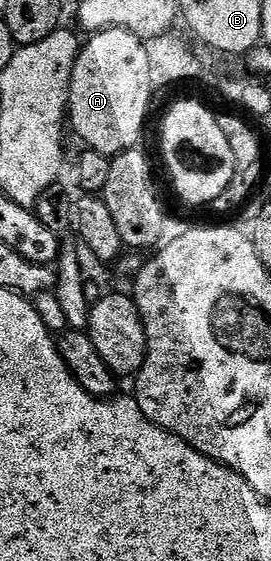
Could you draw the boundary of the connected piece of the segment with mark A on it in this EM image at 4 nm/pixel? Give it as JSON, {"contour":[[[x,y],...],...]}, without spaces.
{"contour":[[[109,29],[92,34],[81,46],[81,54],[73,68],[73,79],[69,84],[68,124],[81,136],[86,150],[94,149],[104,156],[114,158],[118,153],[138,148],[145,133],[145,120],[149,117],[149,104],[153,101],[155,88],[151,77],[149,45],[127,29]]]}

